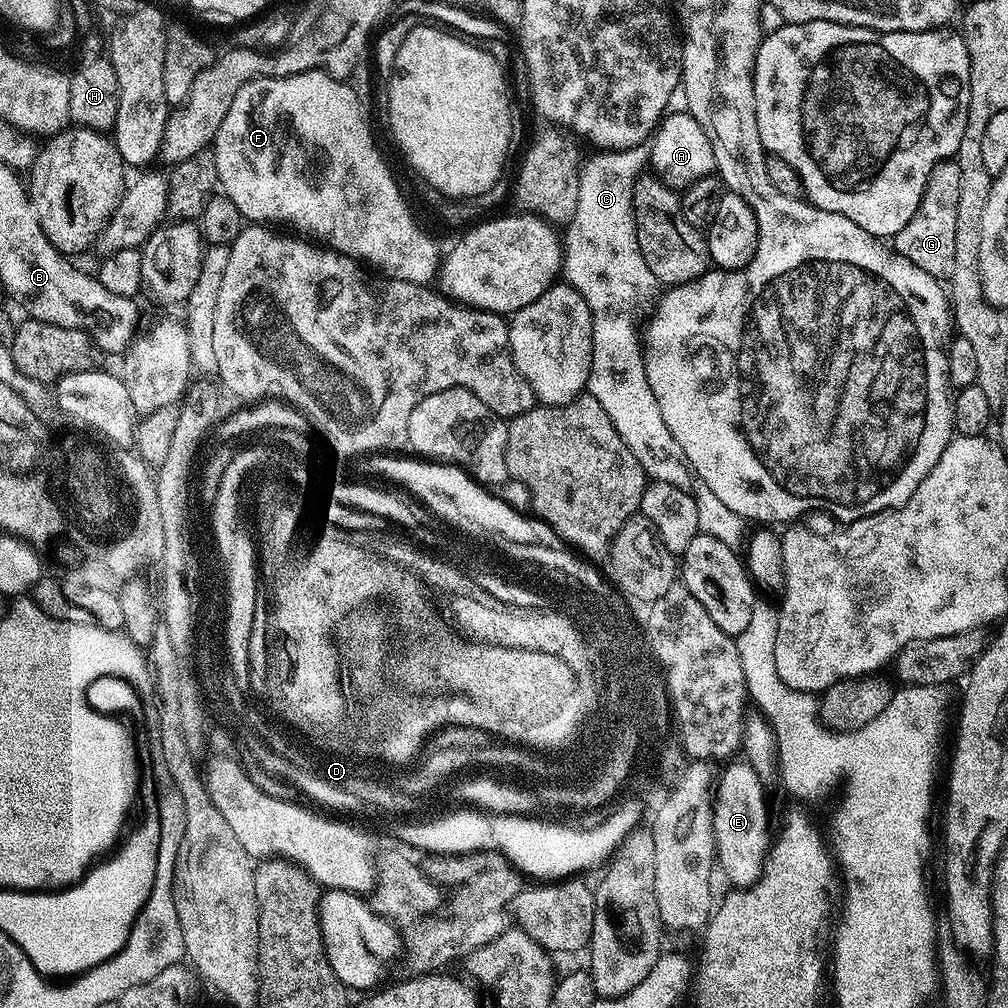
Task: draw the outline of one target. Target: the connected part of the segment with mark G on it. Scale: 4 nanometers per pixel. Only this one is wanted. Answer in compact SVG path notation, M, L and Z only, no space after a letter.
M955 158L939 160L930 170L930 178L924 187L922 200L918 202L918 210L914 210L914 218L898 230L896 236L891 237L890 244L895 252L902 254L902 258L910 258L918 270L926 270L935 280L944 282L954 274L954 229L958 223L958 185L962 179L962 170Z

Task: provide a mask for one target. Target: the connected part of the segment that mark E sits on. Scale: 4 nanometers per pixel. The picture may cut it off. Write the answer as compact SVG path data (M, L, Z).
M746 762L740 764L729 763L724 773L720 776L720 781L716 784L716 801L712 804L712 816L710 812L710 826L714 830L712 840L716 846L715 863L724 871L726 879L736 888L749 888L756 884L764 873L764 863L768 859L768 800L764 797L765 781L760 779L751 766Z

